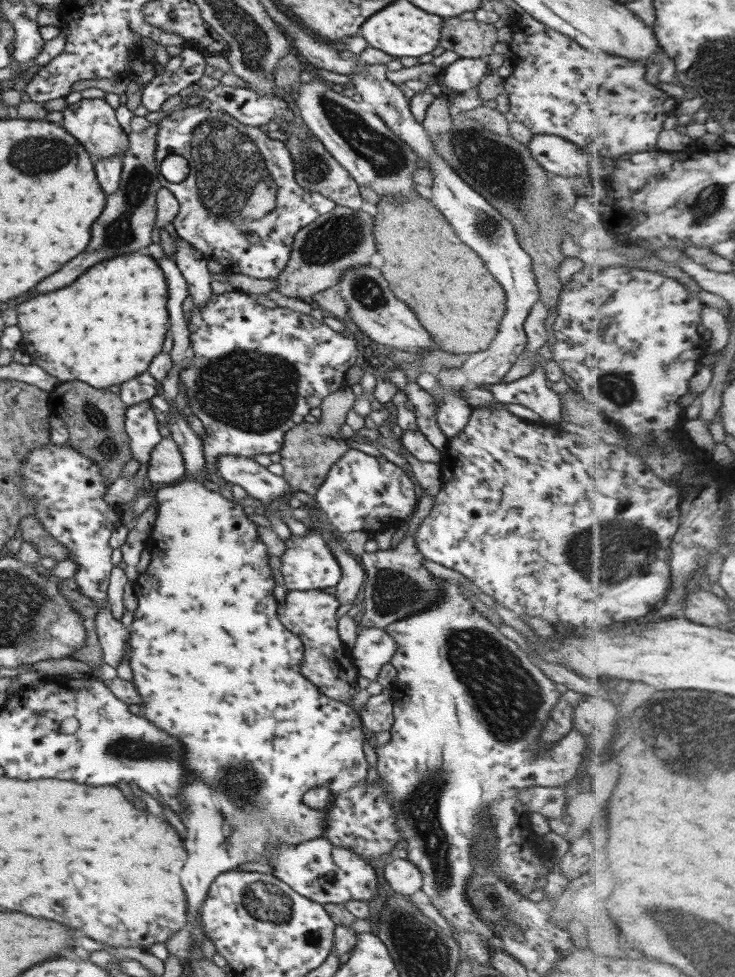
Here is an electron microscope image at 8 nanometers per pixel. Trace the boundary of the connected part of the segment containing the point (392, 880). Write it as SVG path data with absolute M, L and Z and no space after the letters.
M396 857L383 867L383 880L394 893L403 896L413 894L422 885L419 870L407 859Z

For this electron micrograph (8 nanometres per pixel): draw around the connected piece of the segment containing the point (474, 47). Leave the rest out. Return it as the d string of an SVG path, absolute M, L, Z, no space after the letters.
M447 18L441 26L438 42L441 48L451 50L461 58L484 58L492 53L491 48L497 42L497 30L474 19Z

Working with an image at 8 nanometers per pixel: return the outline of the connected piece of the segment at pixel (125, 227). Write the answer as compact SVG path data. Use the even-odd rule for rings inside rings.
M150 124L143 132L131 132L127 135L128 147L122 156L119 184L111 194L104 197L105 202L101 214L103 218L99 216L99 220L95 220L95 224L91 226L91 240L85 252L77 256L79 262L67 262L61 270L57 270L55 274L39 282L33 288L33 294L27 292L23 300L71 284L79 274L91 268L97 260L107 260L117 254L142 252L151 244L150 234L154 228L156 210L155 192L161 187L158 183L159 170L154 159L156 132L159 130L156 124ZM101 222L103 222L103 230L101 230Z

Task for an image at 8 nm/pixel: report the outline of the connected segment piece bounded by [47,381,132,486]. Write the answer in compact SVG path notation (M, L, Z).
M81 381L59 382L47 395L47 409L53 413L50 416L62 418L67 427L67 443L99 467L108 486L120 476L121 468L132 458L130 440L124 429L126 407L119 395Z

